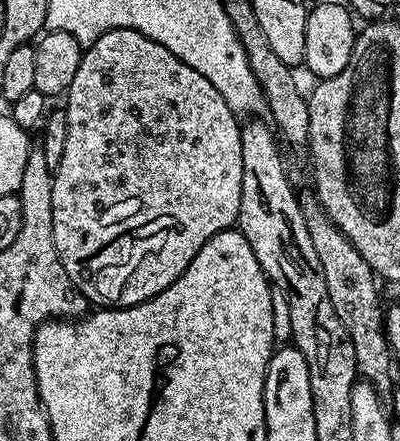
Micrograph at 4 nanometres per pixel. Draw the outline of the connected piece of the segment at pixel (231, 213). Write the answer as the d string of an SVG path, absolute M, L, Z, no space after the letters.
M110 29L98 37L83 52L74 79L66 92L66 110L68 113L68 132L66 133L66 149L62 153L62 161L52 172L52 192L54 193L54 245L58 249L58 257L76 286L76 290L88 300L89 304L100 309L117 307L133 307L153 299L158 293L165 291L194 261L198 249L210 241L218 233L237 226L242 205L242 126L237 112L222 101L222 93L198 73L198 69L190 69L166 45L158 45L150 37L138 33L134 29Z

